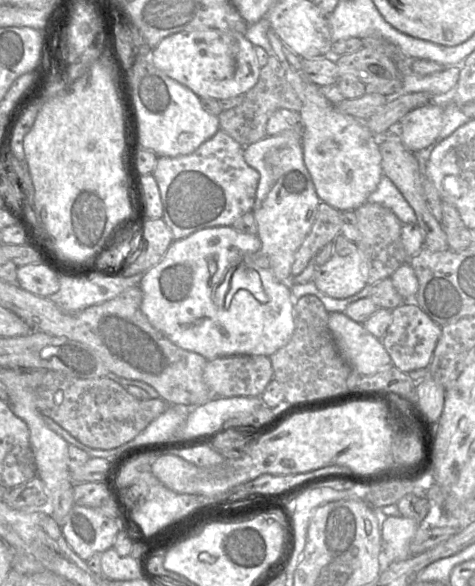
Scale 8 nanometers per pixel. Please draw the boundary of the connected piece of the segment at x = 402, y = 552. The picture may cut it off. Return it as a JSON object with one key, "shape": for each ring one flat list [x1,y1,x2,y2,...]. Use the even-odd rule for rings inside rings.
{"shape":[[388,516,383,519,380,529,385,561,402,561,410,557,409,546,419,523,404,516]]}

